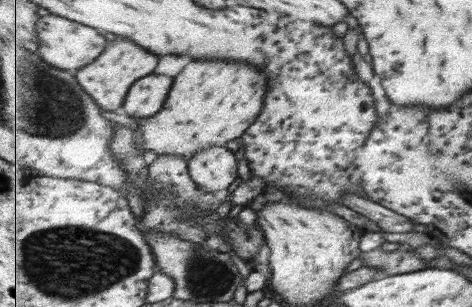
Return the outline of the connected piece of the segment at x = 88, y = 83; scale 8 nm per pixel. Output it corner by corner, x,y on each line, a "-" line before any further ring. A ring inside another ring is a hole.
119,38
119,40
111,42
109,48
93,64
89,64
76,72
76,77
78,83
96,101
101,110
112,111
124,107
131,86
139,78
153,74
157,70
157,64
159,64
159,58
155,54
149,54
139,44
135,44
127,38

